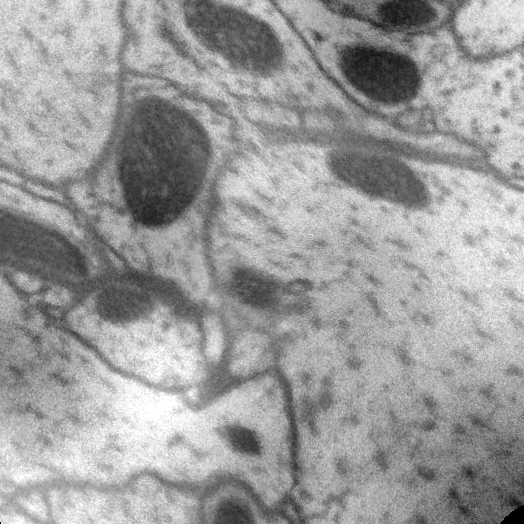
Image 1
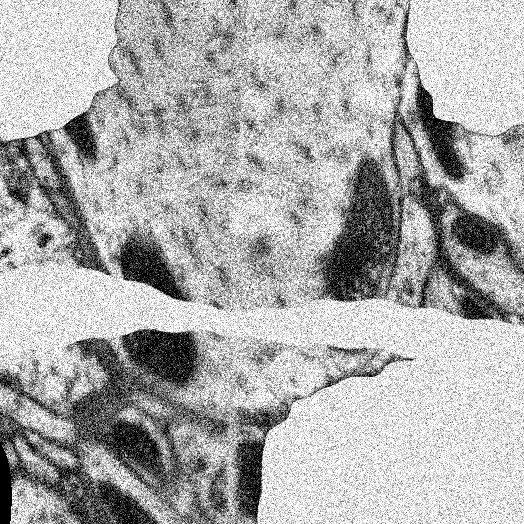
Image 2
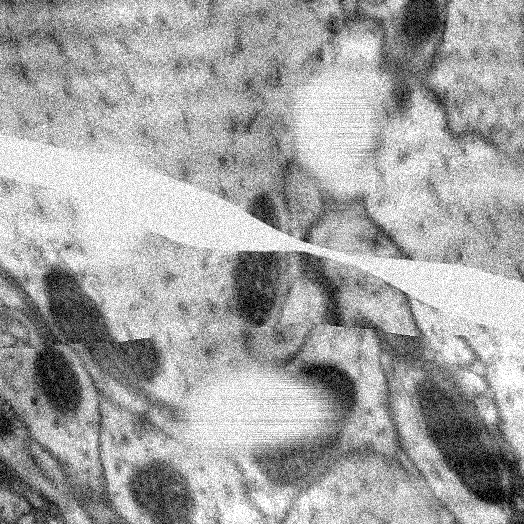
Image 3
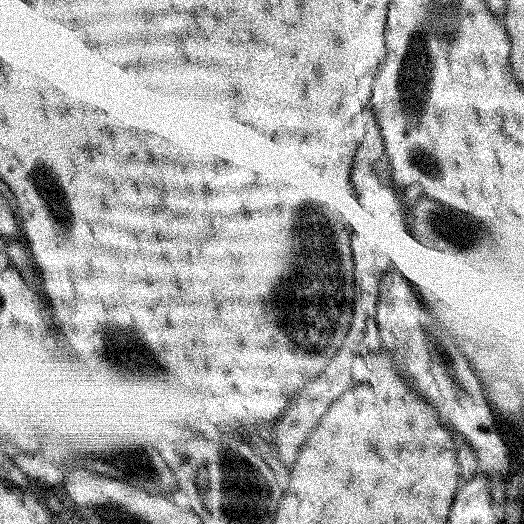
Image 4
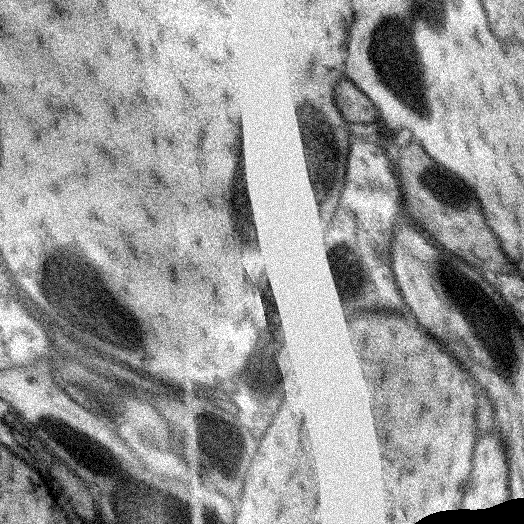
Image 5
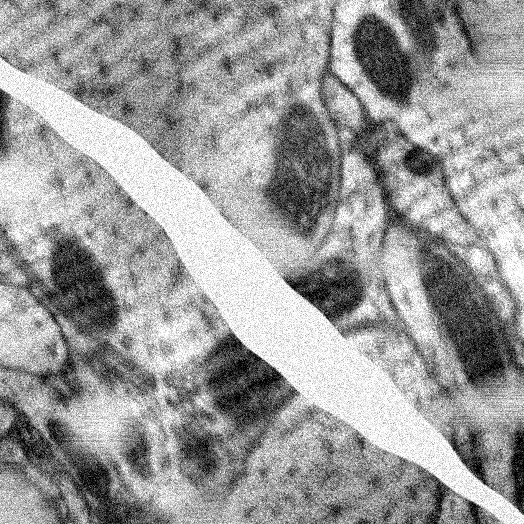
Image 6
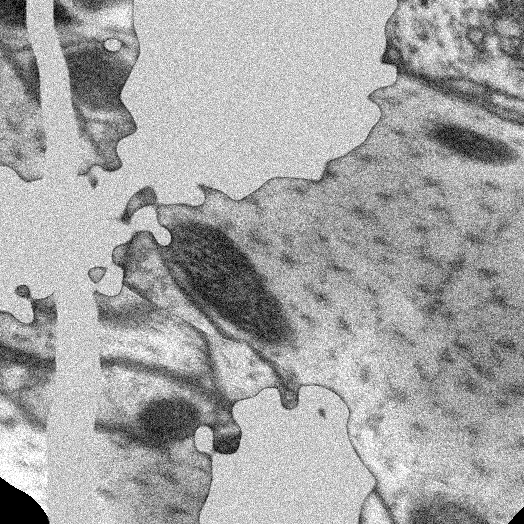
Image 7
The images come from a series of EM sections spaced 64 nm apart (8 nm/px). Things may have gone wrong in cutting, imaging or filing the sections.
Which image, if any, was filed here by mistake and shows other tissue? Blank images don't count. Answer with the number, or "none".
none

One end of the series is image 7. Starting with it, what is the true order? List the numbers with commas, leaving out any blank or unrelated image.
7, 4, 2, 5, 6, 3, 1

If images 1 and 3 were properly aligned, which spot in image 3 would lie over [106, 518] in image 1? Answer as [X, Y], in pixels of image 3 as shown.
[501, 123]

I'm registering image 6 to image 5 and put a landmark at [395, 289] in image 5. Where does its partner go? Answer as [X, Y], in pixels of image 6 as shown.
[385, 287]

